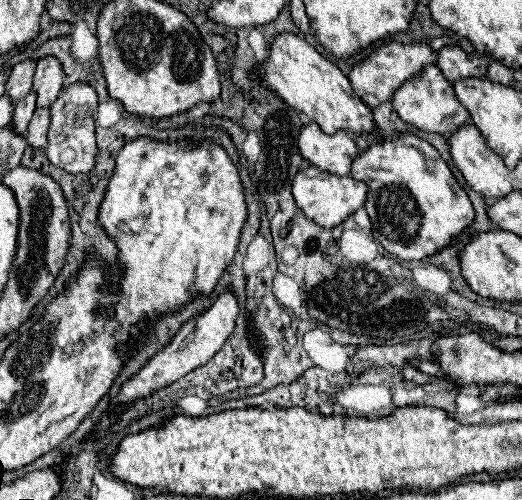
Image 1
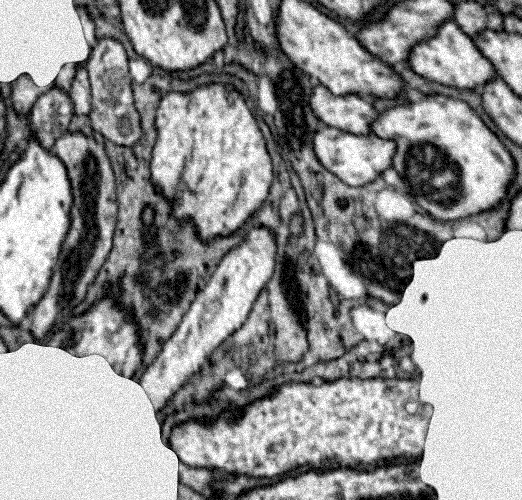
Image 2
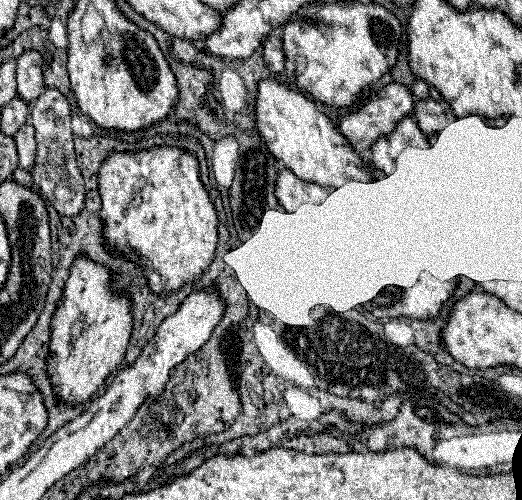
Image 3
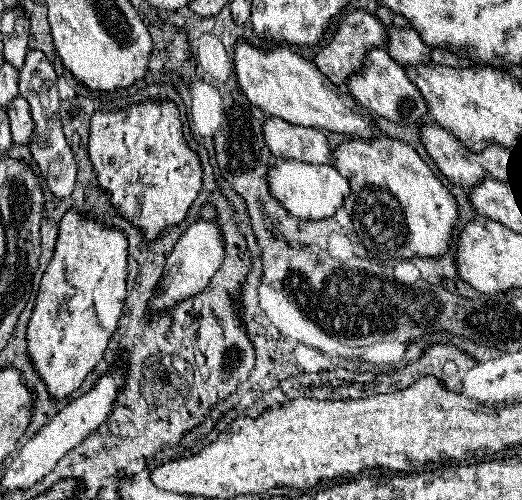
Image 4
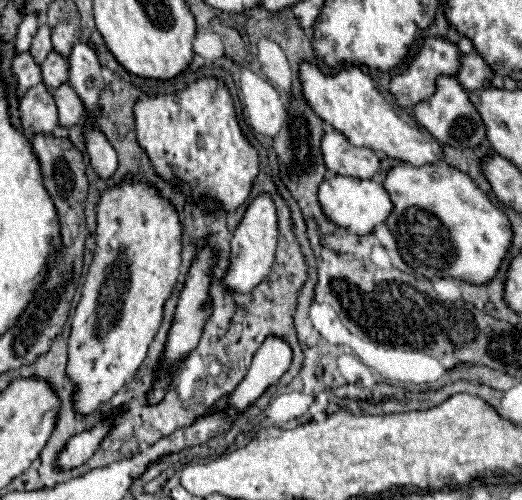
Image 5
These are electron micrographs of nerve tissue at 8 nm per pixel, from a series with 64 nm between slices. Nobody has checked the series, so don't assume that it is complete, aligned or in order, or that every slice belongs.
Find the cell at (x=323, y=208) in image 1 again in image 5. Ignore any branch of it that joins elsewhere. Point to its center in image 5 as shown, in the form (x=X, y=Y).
(x=356, y=205)

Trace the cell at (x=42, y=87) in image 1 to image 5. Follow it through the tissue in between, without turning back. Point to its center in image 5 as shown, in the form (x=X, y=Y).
(x=64, y=19)

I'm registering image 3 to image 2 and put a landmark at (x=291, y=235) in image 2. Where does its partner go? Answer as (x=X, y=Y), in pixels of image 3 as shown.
(x=226, y=310)

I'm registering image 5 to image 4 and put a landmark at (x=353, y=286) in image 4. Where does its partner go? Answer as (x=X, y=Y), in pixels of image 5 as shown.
(x=389, y=292)

